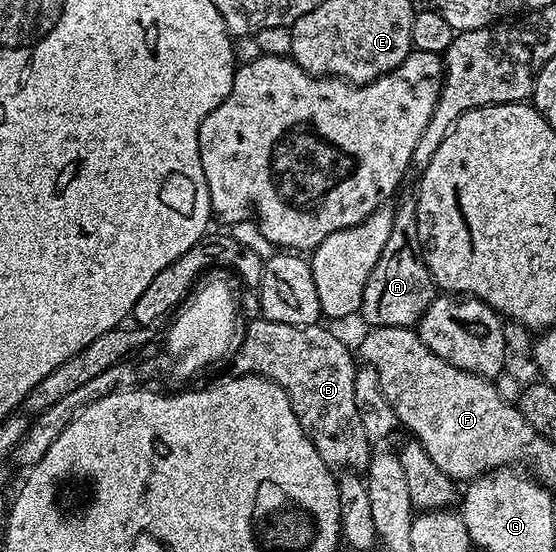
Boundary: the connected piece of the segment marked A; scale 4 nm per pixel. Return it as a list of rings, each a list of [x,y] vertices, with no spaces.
[[[409,196],[401,203],[396,203],[391,236],[379,256],[379,264],[375,264],[375,272],[367,276],[367,284],[363,288],[363,300],[359,314],[360,317],[365,317],[366,327],[416,327],[423,312],[433,303],[434,298],[438,297],[438,287],[423,261],[418,228],[416,197]]]

